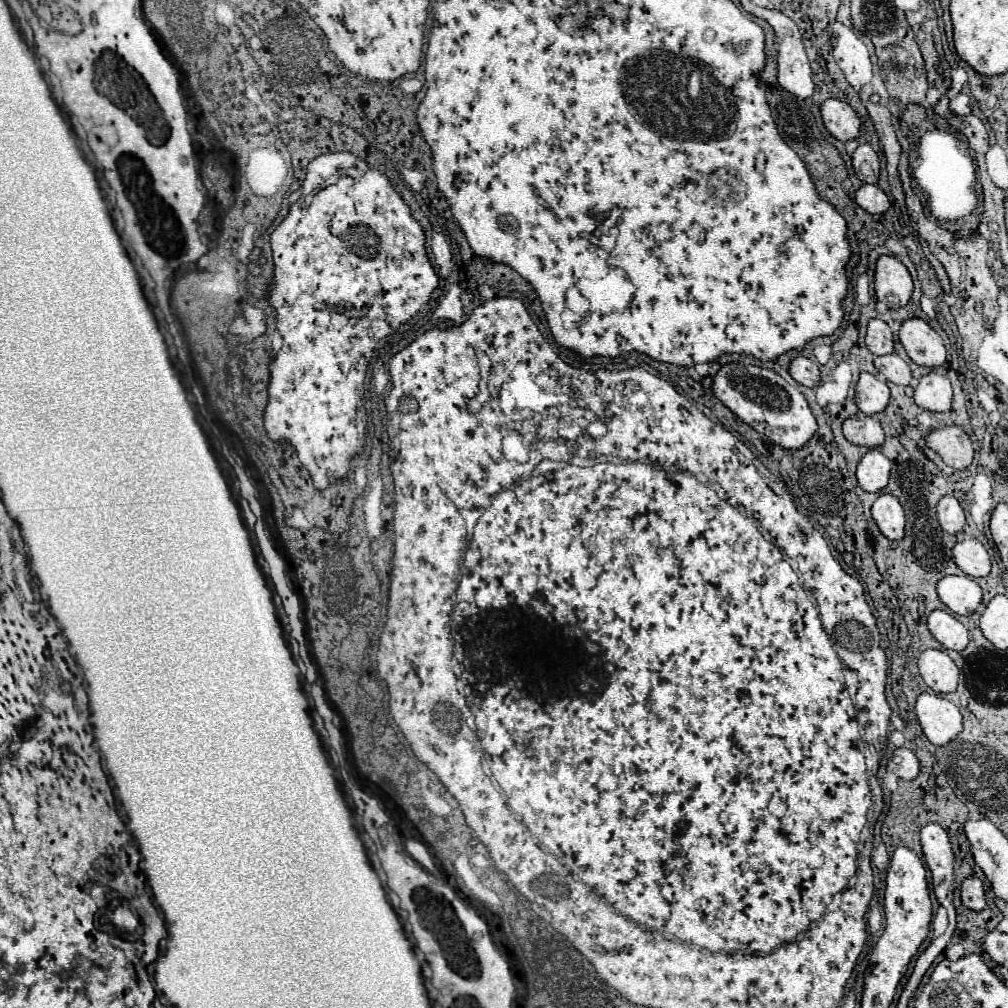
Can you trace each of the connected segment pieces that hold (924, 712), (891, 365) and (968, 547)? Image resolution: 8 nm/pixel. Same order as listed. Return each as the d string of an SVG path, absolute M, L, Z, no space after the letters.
M921 693L915 703L917 719L925 737L933 745L945 745L955 739L963 729L963 719L955 703L943 699L941 695Z
M887 353L887 355L875 357L873 363L875 363L875 369L879 371L879 375L891 383L909 385L913 379L909 365L897 353Z
M963 539L953 547L953 559L957 567L971 577L985 577L991 571L991 559L987 549L977 539Z

